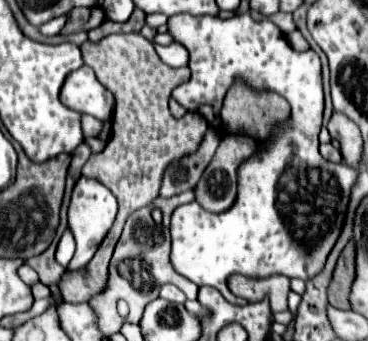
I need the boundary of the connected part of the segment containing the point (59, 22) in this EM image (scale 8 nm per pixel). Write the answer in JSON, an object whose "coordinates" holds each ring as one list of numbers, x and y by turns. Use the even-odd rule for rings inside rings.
{"coordinates":[[67,16,55,18,55,20,47,22,47,24,43,24,43,26,39,28,39,32,41,32,43,36,55,36,55,34,59,34,59,32,61,32,61,28,65,26,65,22,67,22]]}

